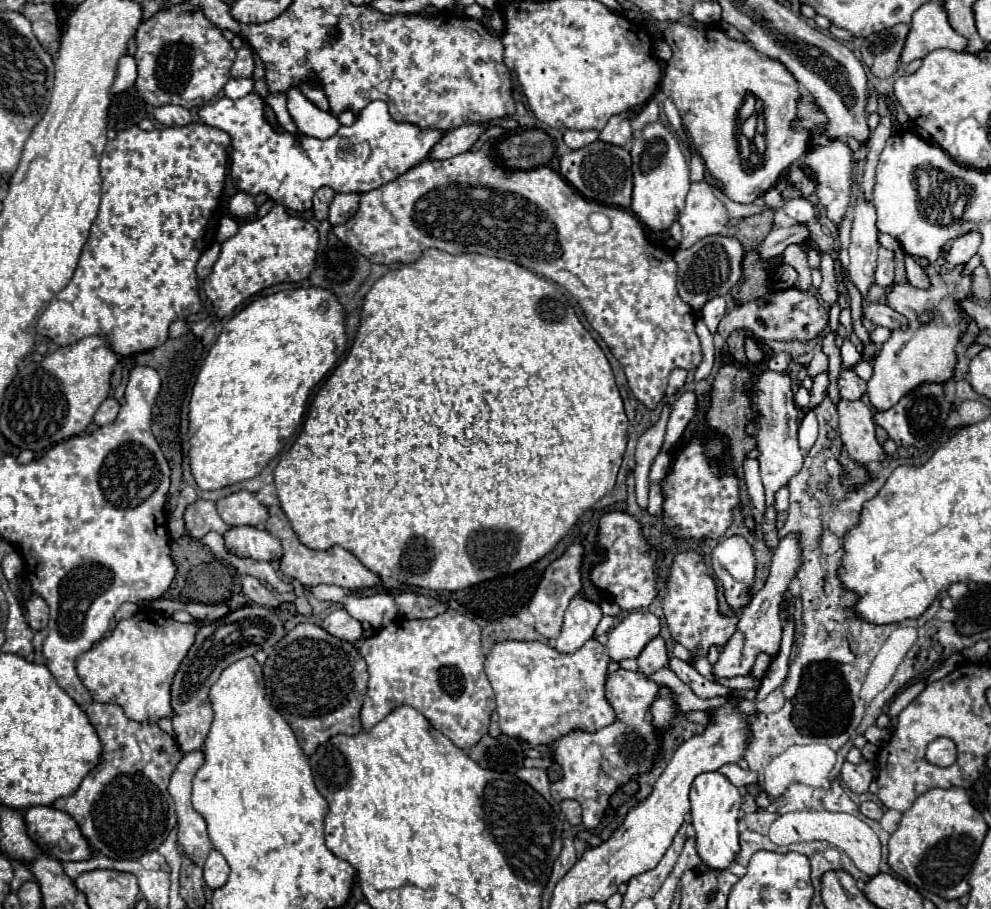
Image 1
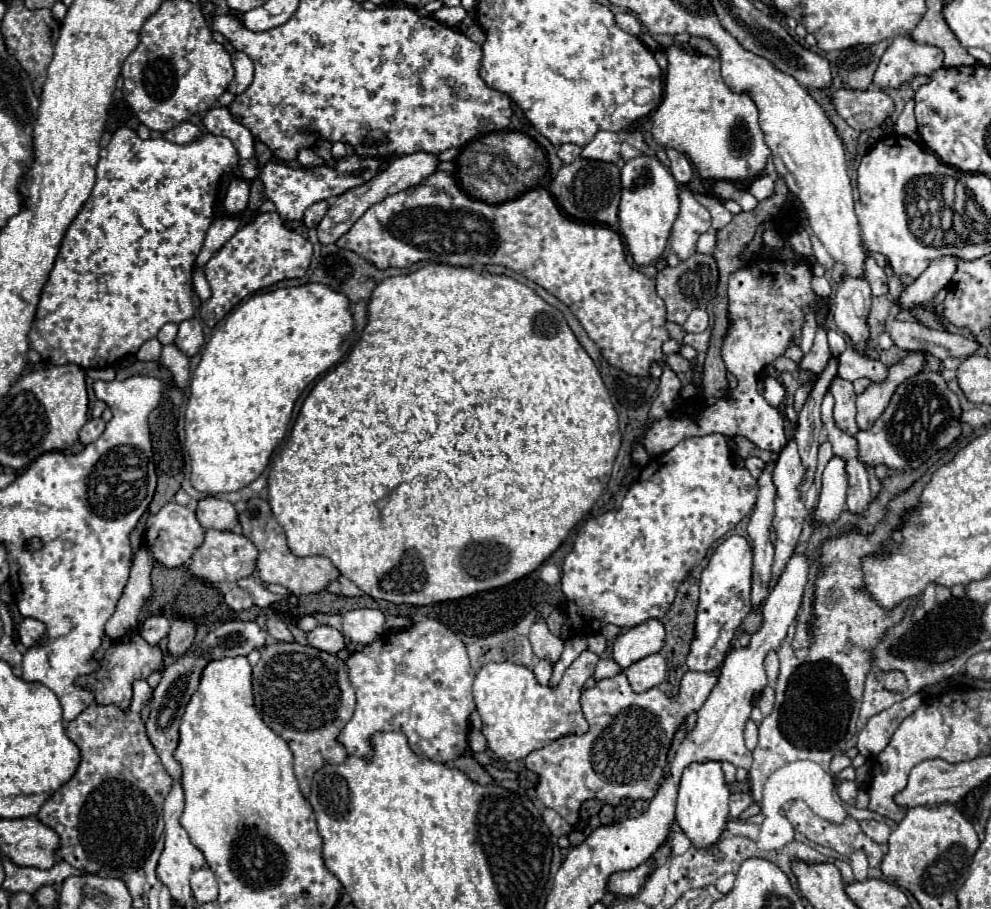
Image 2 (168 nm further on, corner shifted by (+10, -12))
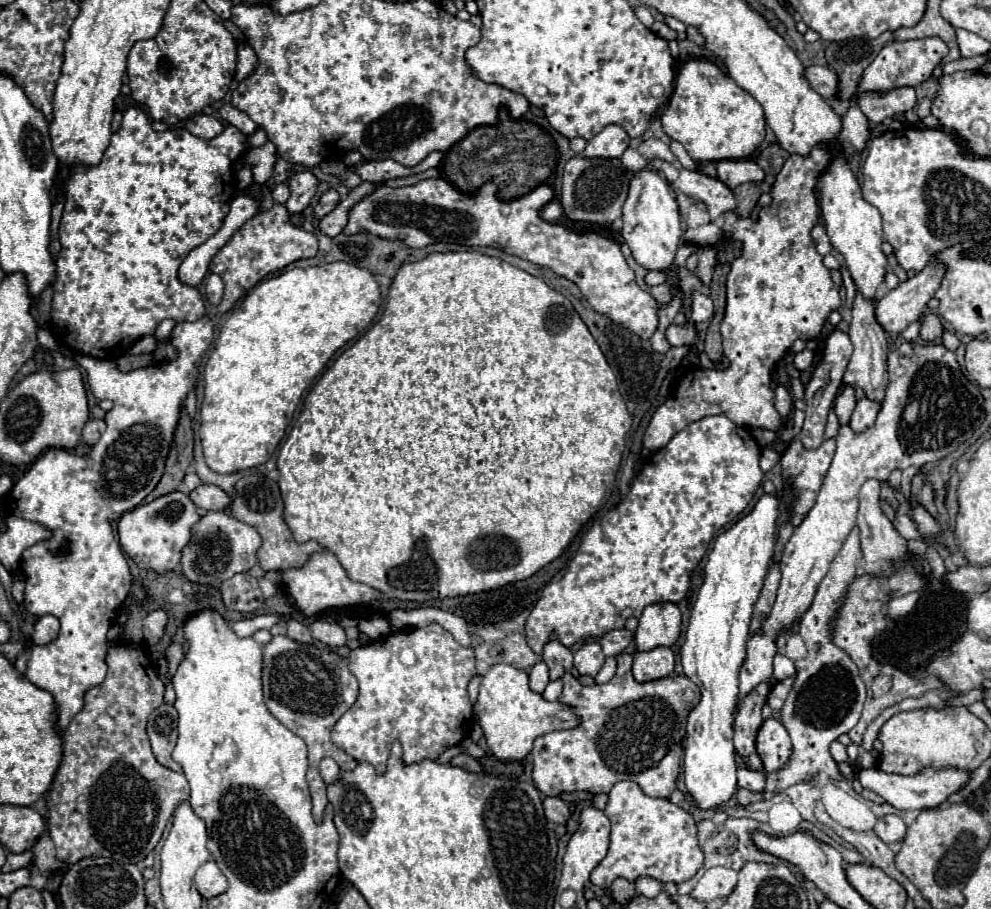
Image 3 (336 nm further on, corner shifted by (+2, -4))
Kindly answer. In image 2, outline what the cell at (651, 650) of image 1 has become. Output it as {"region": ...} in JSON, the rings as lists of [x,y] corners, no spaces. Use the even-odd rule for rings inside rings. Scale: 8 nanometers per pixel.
{"region":[[[660,654],[646,656],[634,662],[626,674],[634,692],[646,692],[666,680],[666,660]]]}

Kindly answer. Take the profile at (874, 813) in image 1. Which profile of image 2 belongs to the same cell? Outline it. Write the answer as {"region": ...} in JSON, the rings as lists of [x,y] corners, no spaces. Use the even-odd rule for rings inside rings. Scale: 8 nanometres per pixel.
{"region":[[[864,820],[860,822],[864,834],[868,838],[872,838],[876,844],[886,844],[888,842],[888,836],[890,836],[890,826],[884,824],[884,822],[878,822],[878,820]]]}

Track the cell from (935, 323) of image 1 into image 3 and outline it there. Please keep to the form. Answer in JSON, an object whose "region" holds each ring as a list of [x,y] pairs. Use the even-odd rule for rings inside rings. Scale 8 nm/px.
{"region":[[[862,398],[856,404],[856,410],[850,418],[850,428],[854,432],[864,432],[866,428],[870,428],[874,424],[874,418],[878,416],[878,410],[882,410],[880,402],[870,402],[870,398]]]}

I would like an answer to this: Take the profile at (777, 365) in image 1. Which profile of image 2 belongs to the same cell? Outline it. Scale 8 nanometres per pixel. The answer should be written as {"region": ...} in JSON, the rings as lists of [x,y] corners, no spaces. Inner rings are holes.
{"region":[[[766,378],[766,382],[764,382],[764,398],[766,398],[766,402],[770,406],[778,408],[782,404],[782,400],[784,400],[784,386],[774,378]]]}

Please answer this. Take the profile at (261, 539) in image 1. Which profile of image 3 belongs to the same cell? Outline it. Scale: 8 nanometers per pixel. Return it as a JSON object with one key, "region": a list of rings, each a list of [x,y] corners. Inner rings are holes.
{"region":[[[206,512],[200,518],[200,522],[194,524],[190,544],[182,552],[184,576],[190,582],[214,584],[232,578],[236,572],[248,572],[258,562],[256,552],[260,544],[262,544],[260,534],[252,526],[238,522],[228,512]]]}

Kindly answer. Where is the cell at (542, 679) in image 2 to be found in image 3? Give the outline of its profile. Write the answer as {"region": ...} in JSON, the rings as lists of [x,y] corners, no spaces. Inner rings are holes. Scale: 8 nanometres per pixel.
{"region":[[[538,662],[536,666],[532,666],[530,672],[528,672],[528,676],[530,676],[530,688],[536,690],[536,692],[542,692],[546,688],[546,684],[550,682],[546,662]]]}

